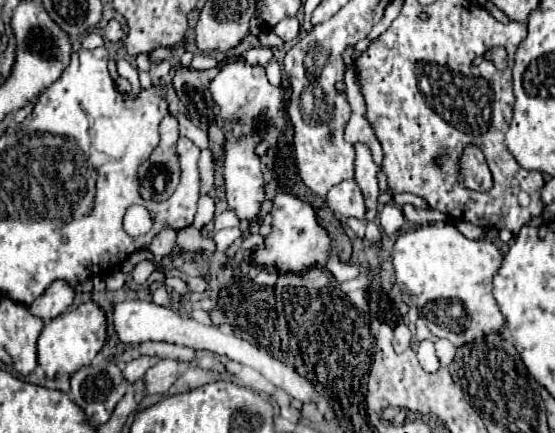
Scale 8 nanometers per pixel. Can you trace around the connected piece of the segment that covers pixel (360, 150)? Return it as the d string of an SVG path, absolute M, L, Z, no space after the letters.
M356 144L356 182L364 194L366 202L366 222L372 222L378 216L378 172L380 168L372 162L370 150L364 144Z

